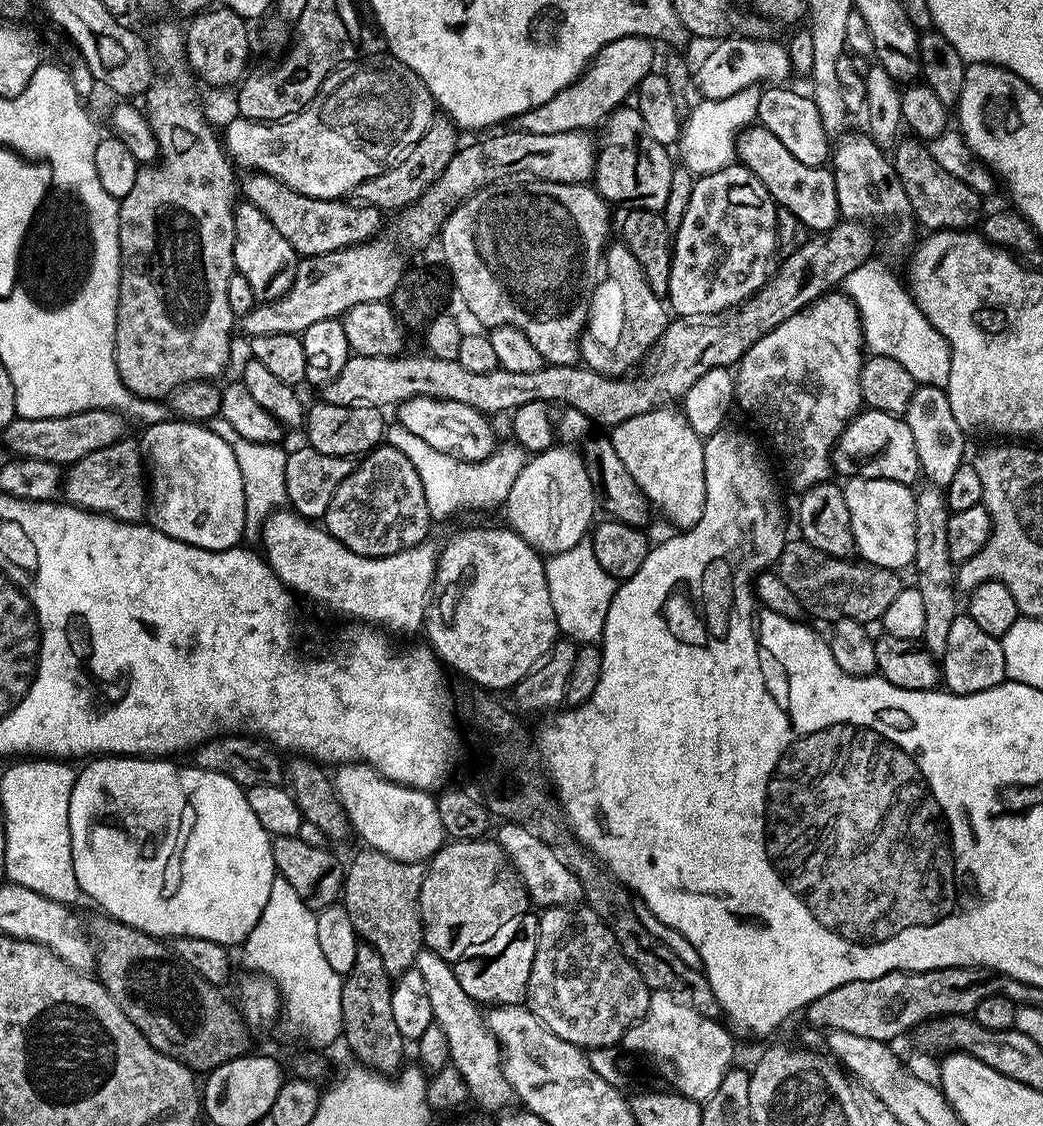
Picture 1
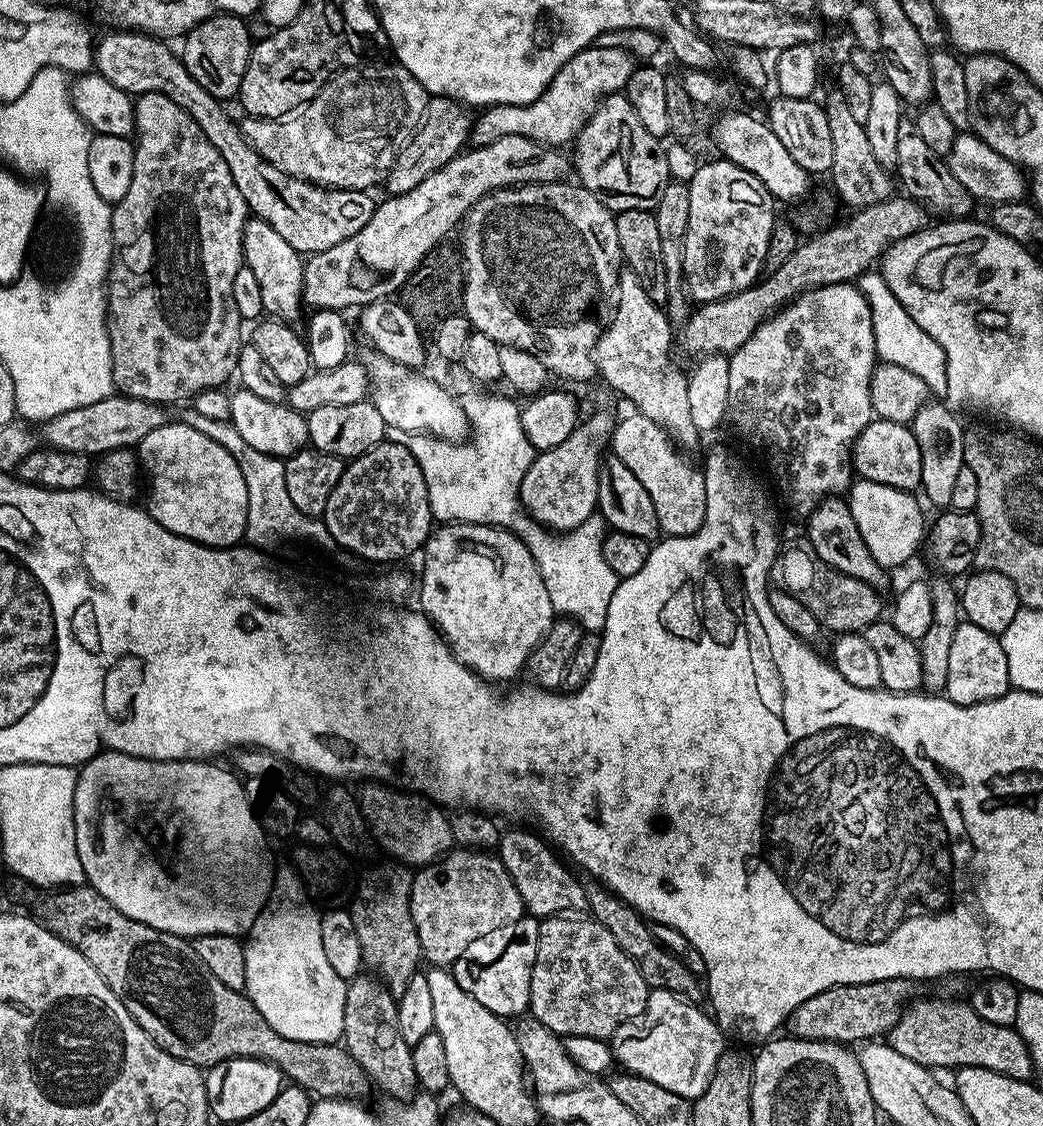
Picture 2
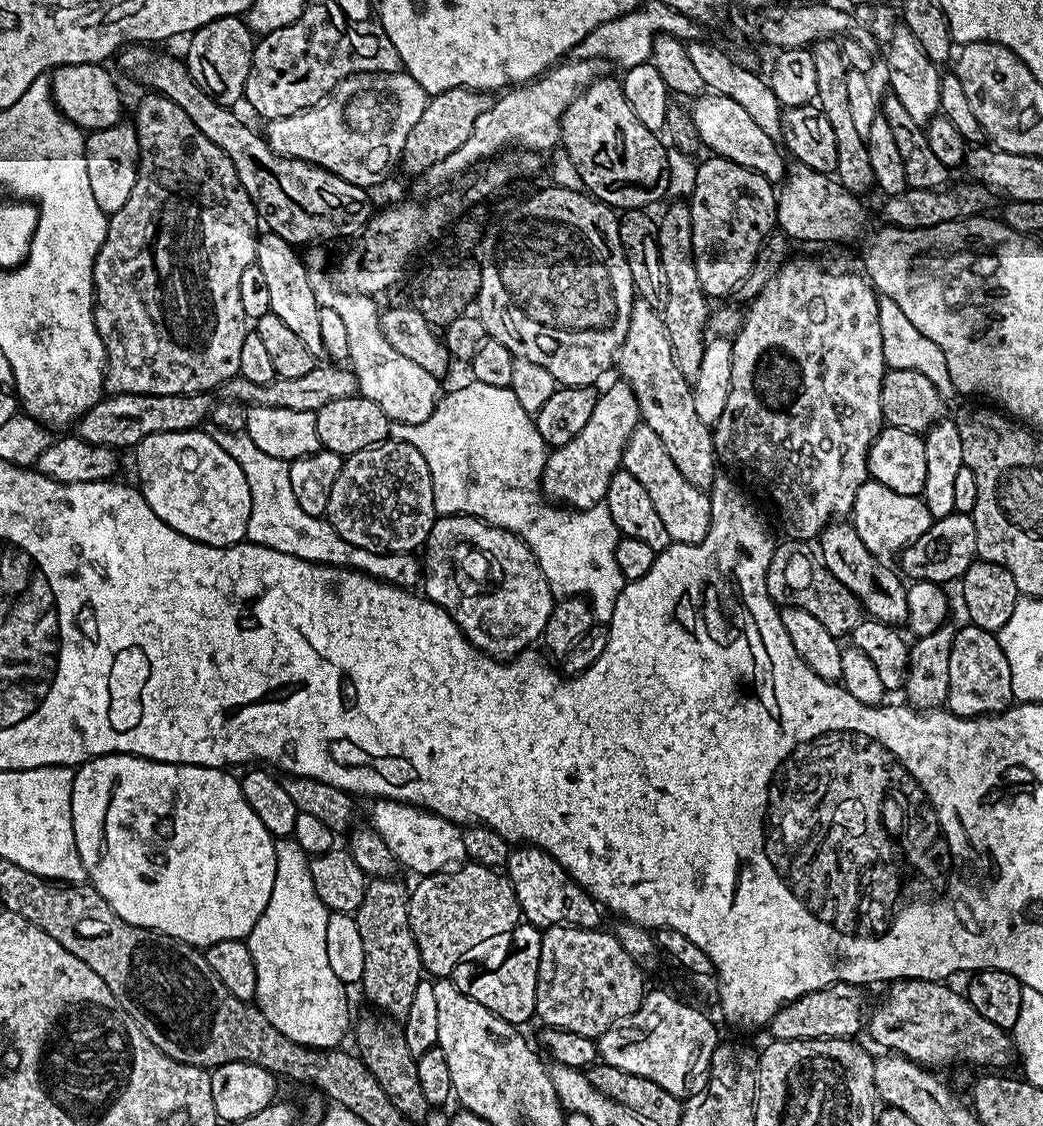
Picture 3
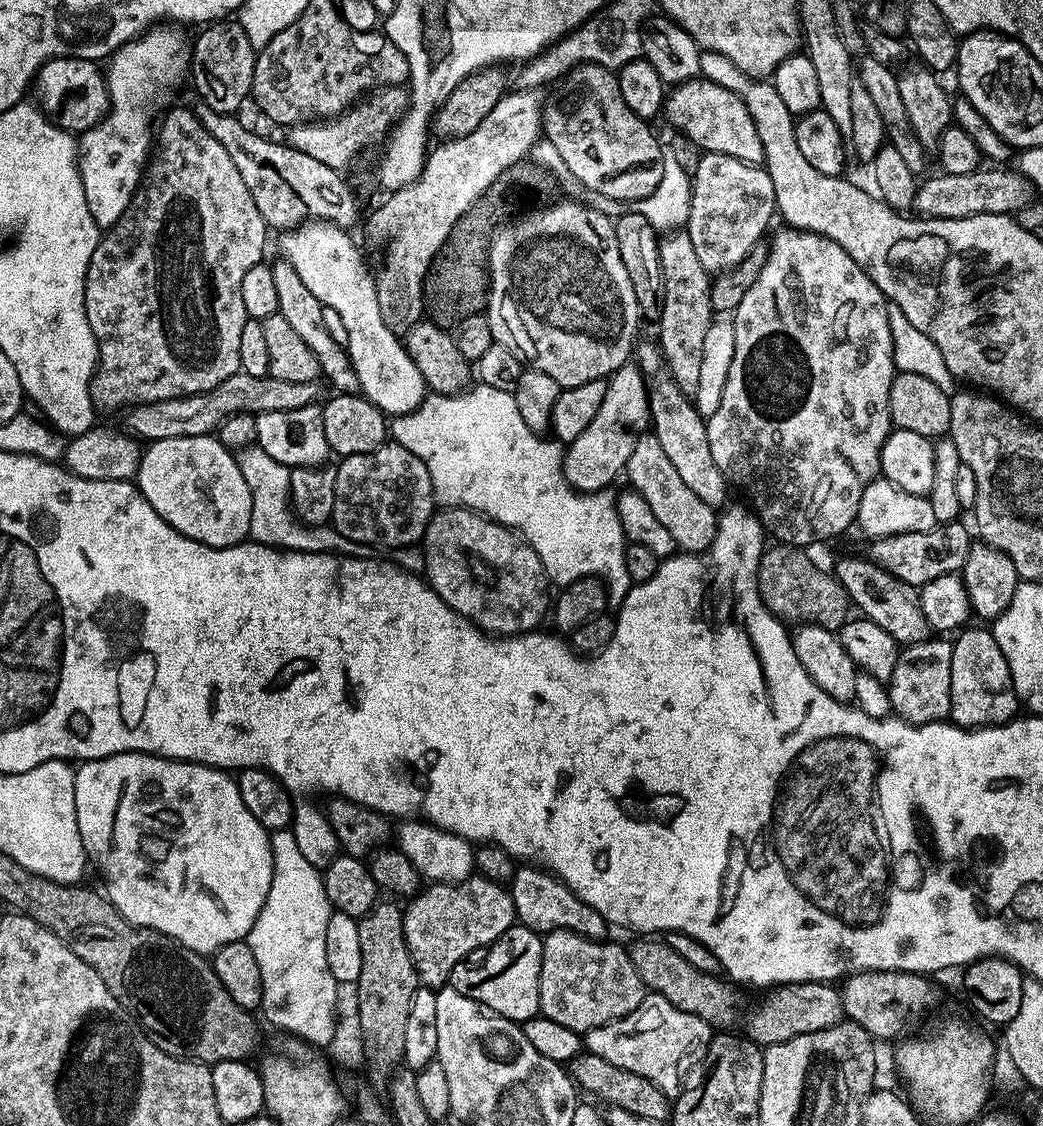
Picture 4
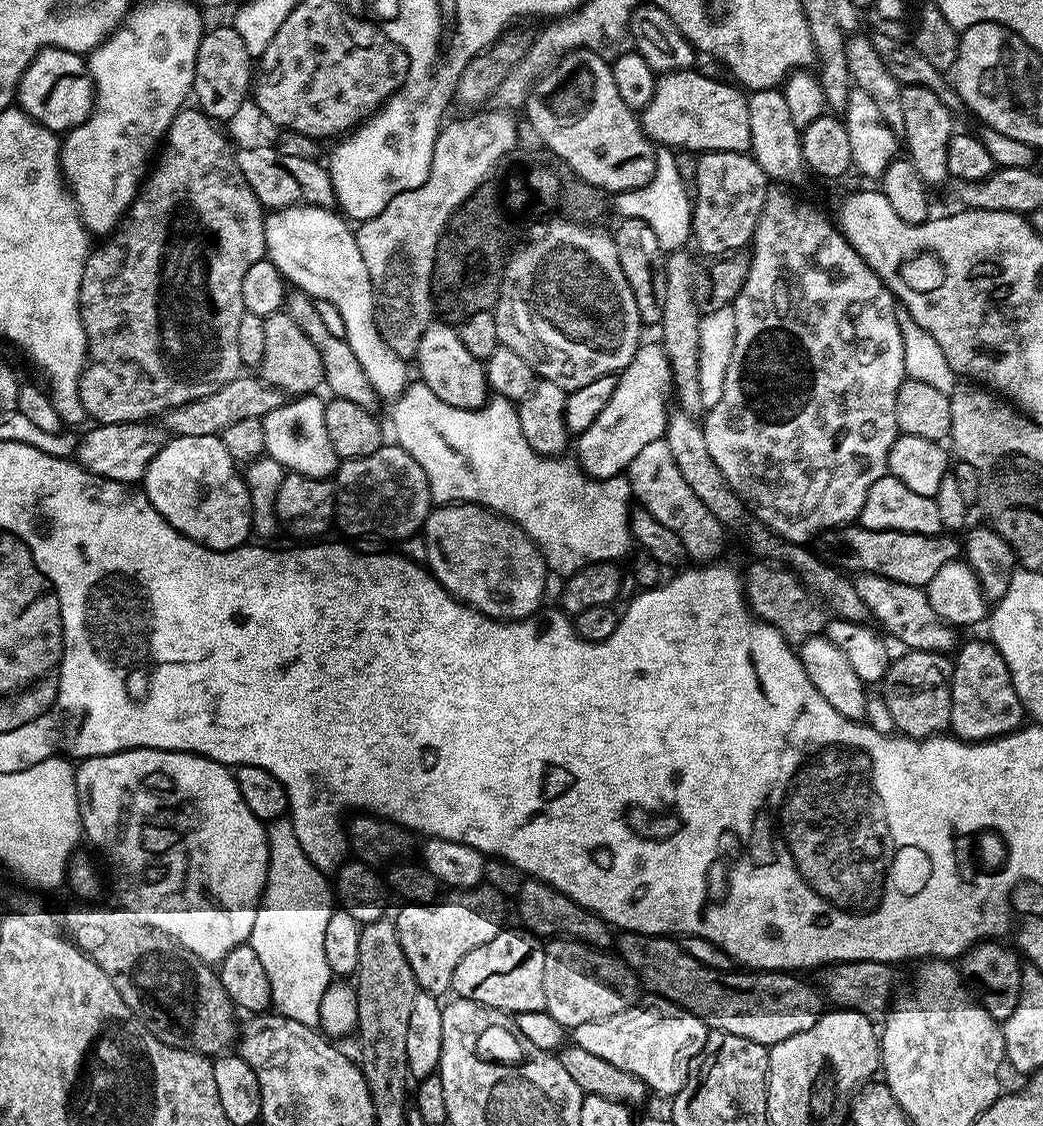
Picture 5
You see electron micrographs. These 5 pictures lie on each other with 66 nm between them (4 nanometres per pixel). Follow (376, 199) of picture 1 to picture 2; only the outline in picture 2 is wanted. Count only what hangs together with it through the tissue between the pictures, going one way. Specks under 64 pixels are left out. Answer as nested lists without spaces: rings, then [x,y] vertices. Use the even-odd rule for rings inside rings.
[[[436,94],[429,99],[420,127],[416,129],[408,145],[396,156],[396,161],[386,173],[386,185],[388,184],[389,188],[387,191],[391,195],[397,196],[406,194],[406,190],[414,190],[418,182],[430,178],[430,174],[446,166],[446,162],[459,156],[469,143],[474,123],[473,113],[468,113],[458,101],[451,100],[452,98],[448,94]]]

